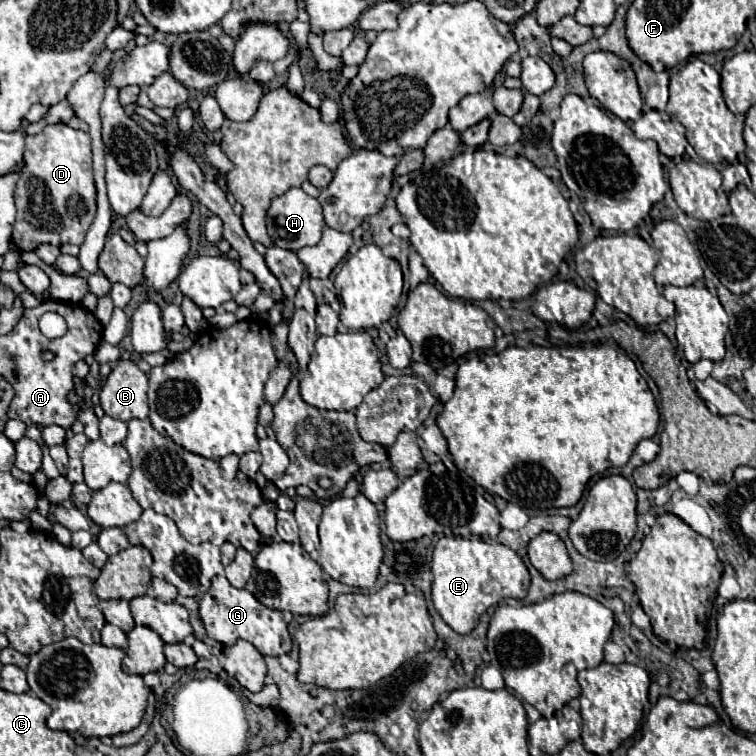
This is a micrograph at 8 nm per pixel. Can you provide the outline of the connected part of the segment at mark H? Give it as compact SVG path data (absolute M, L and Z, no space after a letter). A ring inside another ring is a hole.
M291 188L281 198L275 198L273 206L269 208L269 214L267 214L269 236L273 238L275 246L285 248L285 250L295 252L303 246L315 246L321 240L323 228L325 228L325 218L323 218L323 210L321 210L319 200L305 194L301 188Z

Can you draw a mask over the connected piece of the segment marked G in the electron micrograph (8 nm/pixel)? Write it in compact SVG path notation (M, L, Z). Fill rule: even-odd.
M225 576L213 578L211 588L199 600L199 616L205 624L207 636L221 642L223 646L231 646L237 640L247 640L263 656L283 656L291 652L291 636L283 620L283 614L279 610L263 606L249 590L231 586L231 582Z

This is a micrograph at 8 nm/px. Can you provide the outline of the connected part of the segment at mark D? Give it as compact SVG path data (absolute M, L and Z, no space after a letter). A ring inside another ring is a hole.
M49 124L41 134L27 136L25 164L15 190L15 206L17 220L13 228L13 242L19 250L35 250L37 244L43 242L53 246L81 246L97 210L91 136L65 124Z

